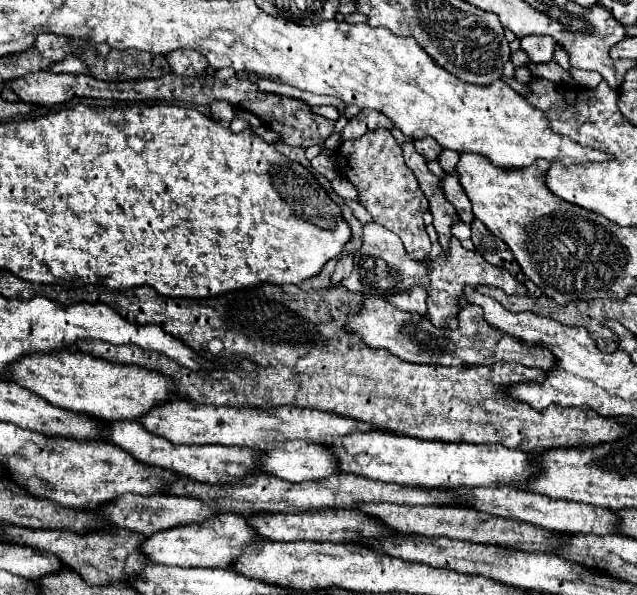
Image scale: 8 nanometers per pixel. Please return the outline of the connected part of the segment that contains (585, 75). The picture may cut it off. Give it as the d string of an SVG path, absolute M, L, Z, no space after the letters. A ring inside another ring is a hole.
M569 69L569 73L571 73L571 77L579 83L579 85L585 85L585 87L597 87L601 81L603 81L603 77L599 75L599 73L593 73L593 71L579 71L579 69Z

